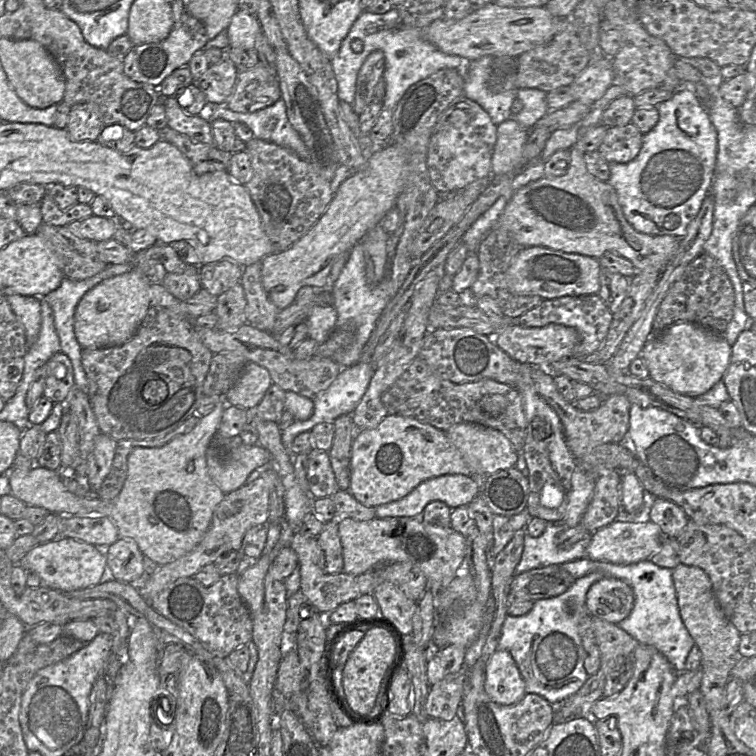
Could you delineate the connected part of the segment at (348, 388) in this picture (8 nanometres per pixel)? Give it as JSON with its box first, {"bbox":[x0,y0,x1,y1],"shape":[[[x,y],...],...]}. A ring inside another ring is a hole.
{"bbox":[281,361,374,448],"shape":[[[360,361],[349,368],[342,368],[339,375],[324,391],[318,393],[313,399],[313,414],[306,420],[294,420],[286,429],[281,431],[282,443],[289,448],[294,438],[303,432],[308,432],[322,422],[334,422],[336,418],[345,414],[352,414],[363,397],[374,373],[374,367],[369,361]]]}

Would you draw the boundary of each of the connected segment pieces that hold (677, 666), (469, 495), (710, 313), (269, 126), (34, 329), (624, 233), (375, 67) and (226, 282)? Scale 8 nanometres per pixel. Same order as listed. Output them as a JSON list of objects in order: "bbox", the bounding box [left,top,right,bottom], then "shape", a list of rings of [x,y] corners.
[{"bbox":[560,557,695,673],"shape":[[[587,557],[566,562],[560,566],[575,579],[597,572],[629,585],[635,597],[634,606],[631,613],[617,623],[617,626],[636,639],[638,643],[657,649],[676,673],[685,671],[686,658],[695,642],[680,616],[671,569],[660,567],[650,559],[634,564],[617,565],[591,560]]]},{"bbox":[375,474,481,518],"shape":[[[448,474],[427,479],[405,497],[375,507],[378,518],[417,517],[429,502],[439,500],[451,509],[467,506],[481,490],[481,479]]]},{"bbox":[653,253,734,334],"shape":[[[702,253],[690,262],[660,304],[653,322],[654,334],[664,332],[678,322],[698,324],[723,334],[734,313],[734,290],[723,266],[712,256]]]},{"bbox":[198,98,309,161],"shape":[[[282,98],[266,108],[251,113],[235,112],[225,105],[207,103],[198,115],[208,122],[223,119],[232,124],[245,124],[255,138],[291,149],[301,159],[309,161],[309,151],[289,122]]]},{"bbox":[6,295,41,350],"shape":[[[8,295],[6,299],[24,327],[26,350],[36,342],[41,327],[41,306],[36,297],[22,295]]]},{"bbox":[496,144,678,271],"shape":[[[576,144],[570,149],[570,162],[562,176],[543,176],[514,192],[496,226],[504,227],[522,247],[542,246],[565,253],[599,259],[605,252],[615,252],[629,260],[637,271],[648,266],[664,268],[678,249],[678,239],[668,235],[648,235],[636,231],[625,219],[615,189],[593,176],[586,168],[584,152]]]},{"bbox":[352,50,385,115],"shape":[[[381,50],[371,52],[361,66],[356,83],[355,100],[352,105],[360,115],[374,100],[375,87],[383,76],[385,55]]]},{"bbox":[200,260,243,296],"shape":[[[221,260],[200,266],[202,288],[220,296],[237,283],[241,283],[243,267],[231,260]]]}]

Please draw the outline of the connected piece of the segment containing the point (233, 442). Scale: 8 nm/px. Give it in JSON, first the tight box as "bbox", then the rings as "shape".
{"bbox":[206,435,270,494],"shape":[[[239,435],[211,439],[206,452],[210,478],[225,494],[245,485],[250,473],[258,467],[269,466],[270,453],[259,444],[245,445]]]}

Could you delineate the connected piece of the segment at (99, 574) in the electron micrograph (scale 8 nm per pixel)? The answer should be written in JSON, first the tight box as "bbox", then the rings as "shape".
{"bbox":[18,538,107,592],"shape":[[[58,538],[41,543],[29,551],[18,564],[27,571],[36,572],[45,586],[61,592],[71,592],[95,586],[105,579],[107,556],[96,546],[73,538]]]}

